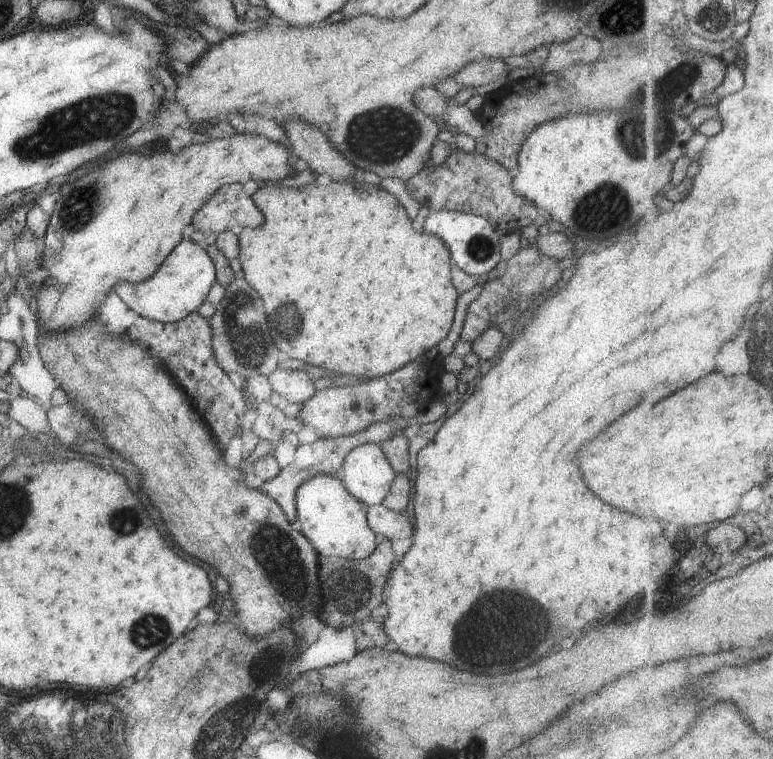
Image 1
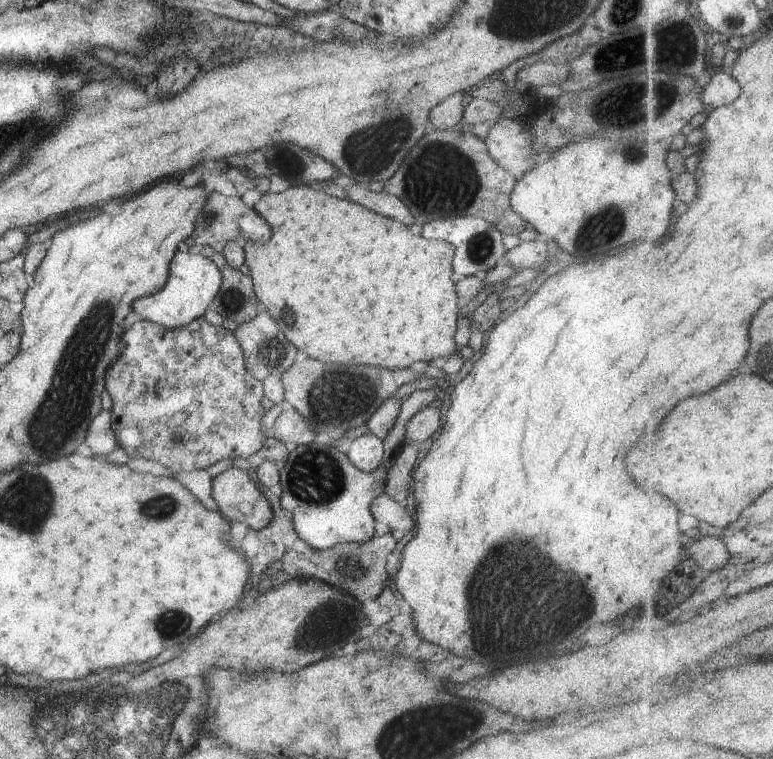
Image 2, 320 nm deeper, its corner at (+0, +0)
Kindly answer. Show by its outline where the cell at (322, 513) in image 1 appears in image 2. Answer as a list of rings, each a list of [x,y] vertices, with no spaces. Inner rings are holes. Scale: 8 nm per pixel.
[[[435,388],[417,389],[408,394],[400,402],[400,409],[397,413],[395,422],[390,431],[382,438],[385,443],[383,460],[377,465],[376,470],[363,472],[356,466],[353,466],[343,452],[340,452],[333,445],[323,443],[307,443],[306,445],[296,445],[285,458],[284,467],[278,471],[278,480],[282,490],[280,504],[291,512],[291,520],[294,524],[294,530],[300,539],[304,540],[309,547],[316,549],[326,549],[341,543],[360,543],[373,537],[373,521],[370,511],[371,501],[376,496],[384,492],[386,478],[381,472],[387,472],[392,458],[401,450],[404,444],[405,425],[410,418],[424,406],[435,401]]]

